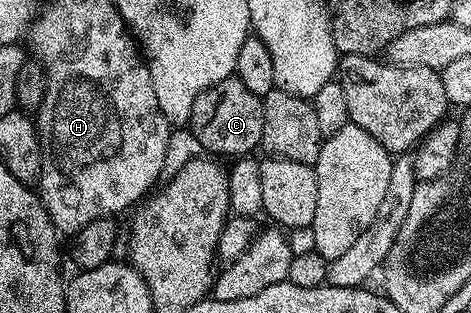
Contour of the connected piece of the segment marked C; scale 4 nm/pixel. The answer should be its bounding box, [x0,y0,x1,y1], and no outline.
[187,74,263,158]

